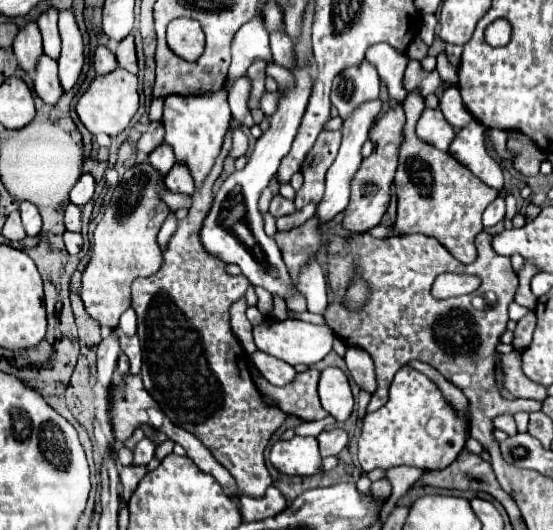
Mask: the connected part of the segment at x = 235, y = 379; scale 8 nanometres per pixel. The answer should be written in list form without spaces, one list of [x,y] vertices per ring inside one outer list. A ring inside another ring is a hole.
[[[228,132],[210,174],[192,196],[188,216],[178,222],[164,250],[162,268],[148,278],[136,278],[132,282],[132,308],[138,314],[142,380],[146,390],[176,426],[192,432],[212,452],[234,476],[242,492],[258,498],[272,484],[264,464],[264,448],[270,436],[284,424],[286,414],[262,402],[250,376],[248,356],[230,326],[228,308],[244,292],[248,306],[256,306],[254,286],[242,276],[226,274],[226,264],[210,258],[198,242],[198,226],[202,226],[202,218],[210,210],[214,198],[212,186],[224,168],[230,146],[232,134]],[[172,246],[174,250],[170,250]]]

